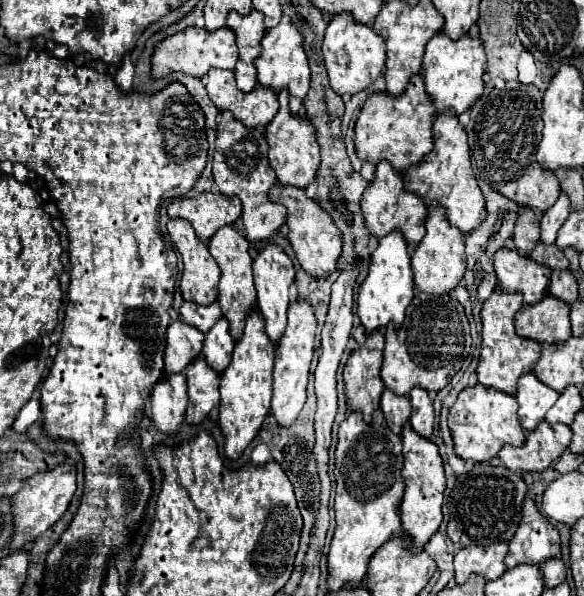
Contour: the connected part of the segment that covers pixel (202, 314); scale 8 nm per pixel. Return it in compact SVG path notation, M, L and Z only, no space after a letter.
M184 302L180 308L180 316L186 324L190 324L206 334L208 328L212 328L212 324L216 324L216 320L222 316L222 310L220 310L218 302L214 302L210 306L198 306L194 302Z

